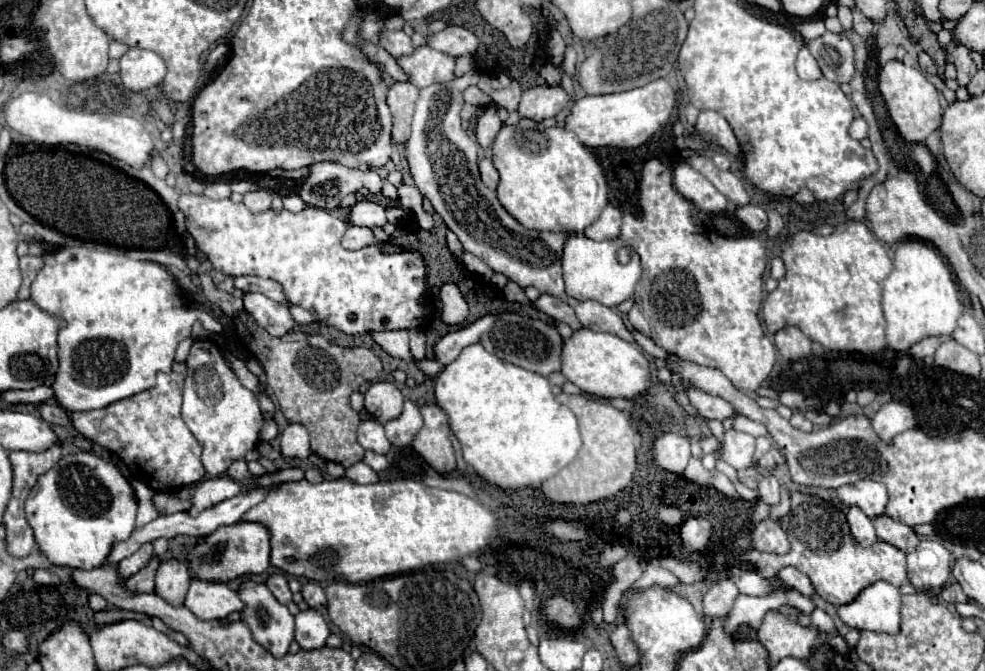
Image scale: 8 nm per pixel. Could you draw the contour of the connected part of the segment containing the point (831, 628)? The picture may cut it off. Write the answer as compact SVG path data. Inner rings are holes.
M815 609L811 613L811 621L813 621L813 627L817 627L821 633L833 633L833 635L839 633L835 623L833 623L833 619L823 609Z

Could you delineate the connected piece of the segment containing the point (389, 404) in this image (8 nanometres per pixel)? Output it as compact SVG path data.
M377 381L365 393L365 409L375 415L379 423L387 423L401 415L403 395L391 381Z

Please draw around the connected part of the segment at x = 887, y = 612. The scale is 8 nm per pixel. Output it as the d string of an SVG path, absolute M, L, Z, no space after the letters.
M877 581L865 587L851 603L837 607L837 615L851 629L897 633L899 607L901 607L899 589L885 581Z

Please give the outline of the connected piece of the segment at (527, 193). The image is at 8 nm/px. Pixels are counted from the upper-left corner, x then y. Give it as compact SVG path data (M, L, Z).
M521 119L517 125L505 125L493 143L493 165L501 175L497 197L501 205L527 229L537 231L583 231L607 205L607 180L593 153L579 143L573 131L565 127L543 127L537 121Z

